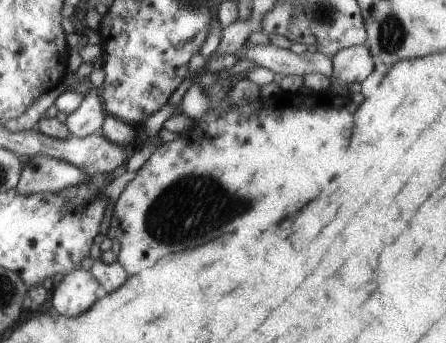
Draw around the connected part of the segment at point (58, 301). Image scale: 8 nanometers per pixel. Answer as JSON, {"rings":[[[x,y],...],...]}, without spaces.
{"rings":[[[78,268],[65,275],[59,283],[59,286],[51,291],[51,306],[55,307],[61,315],[81,315],[85,313],[99,297],[97,290],[100,284],[91,274],[84,268]]]}

